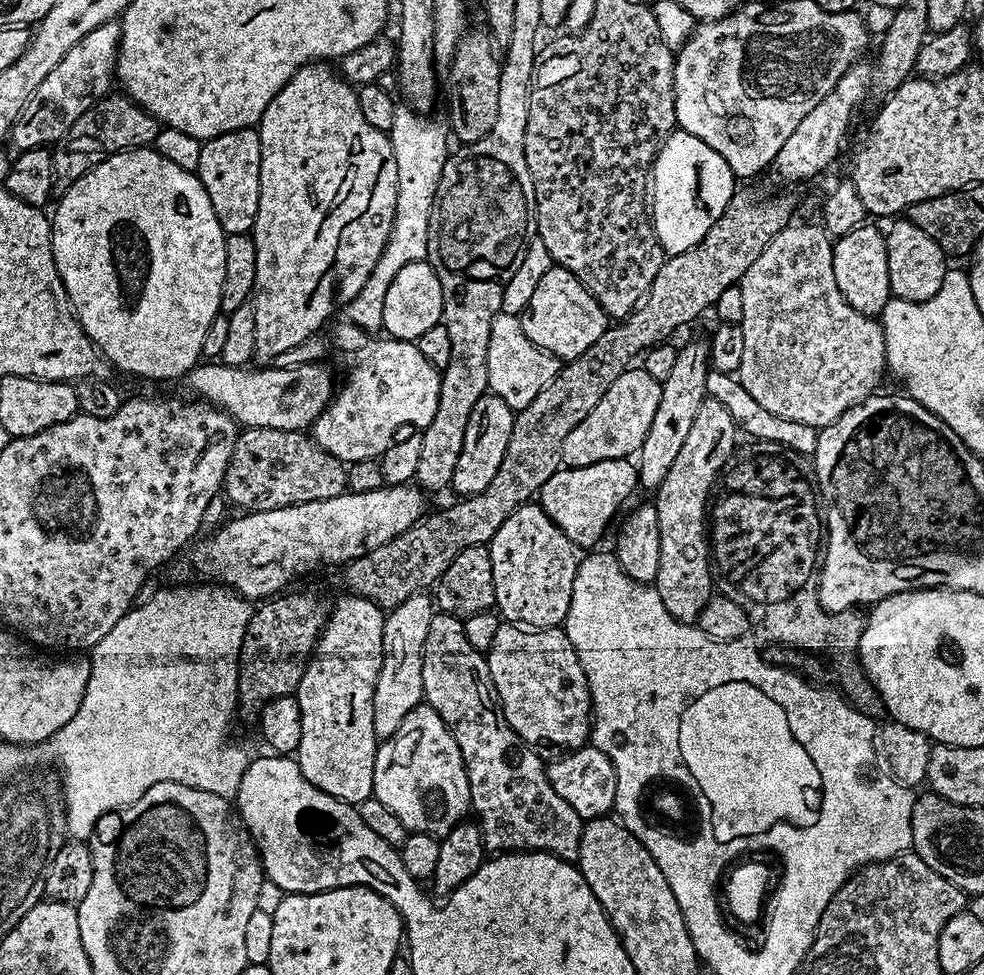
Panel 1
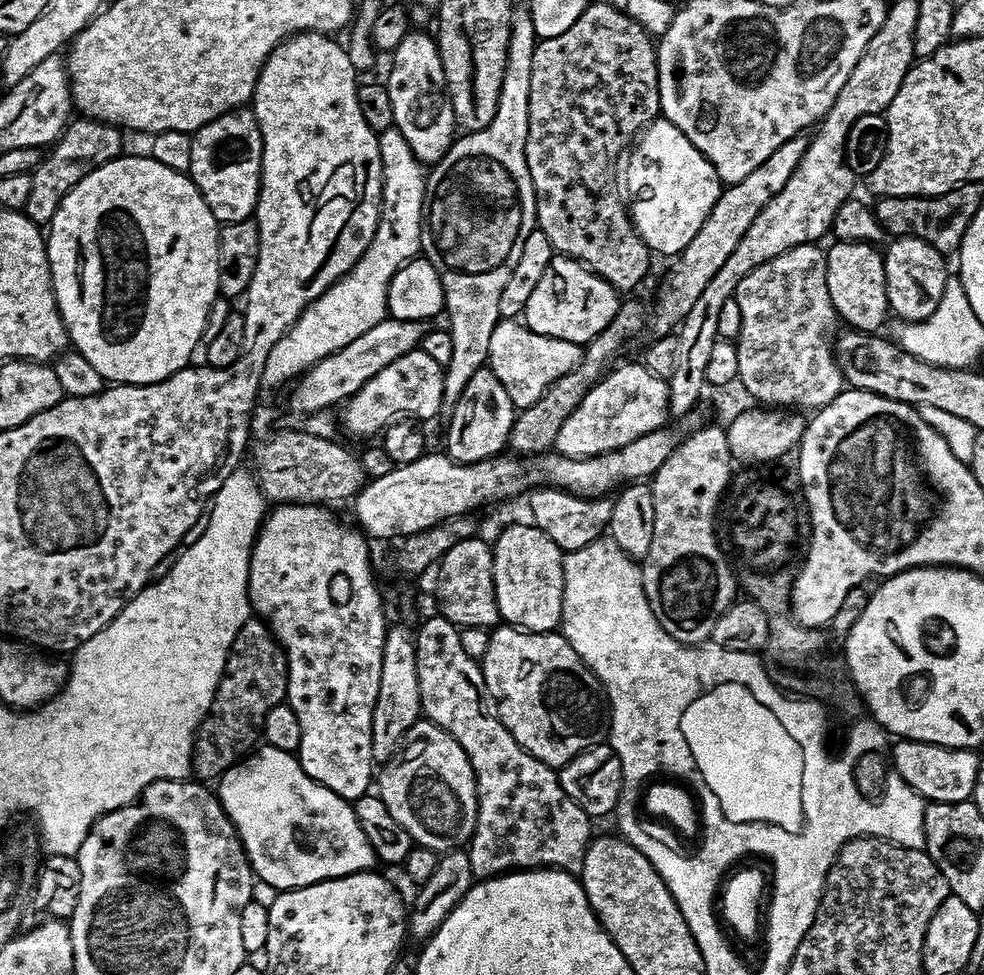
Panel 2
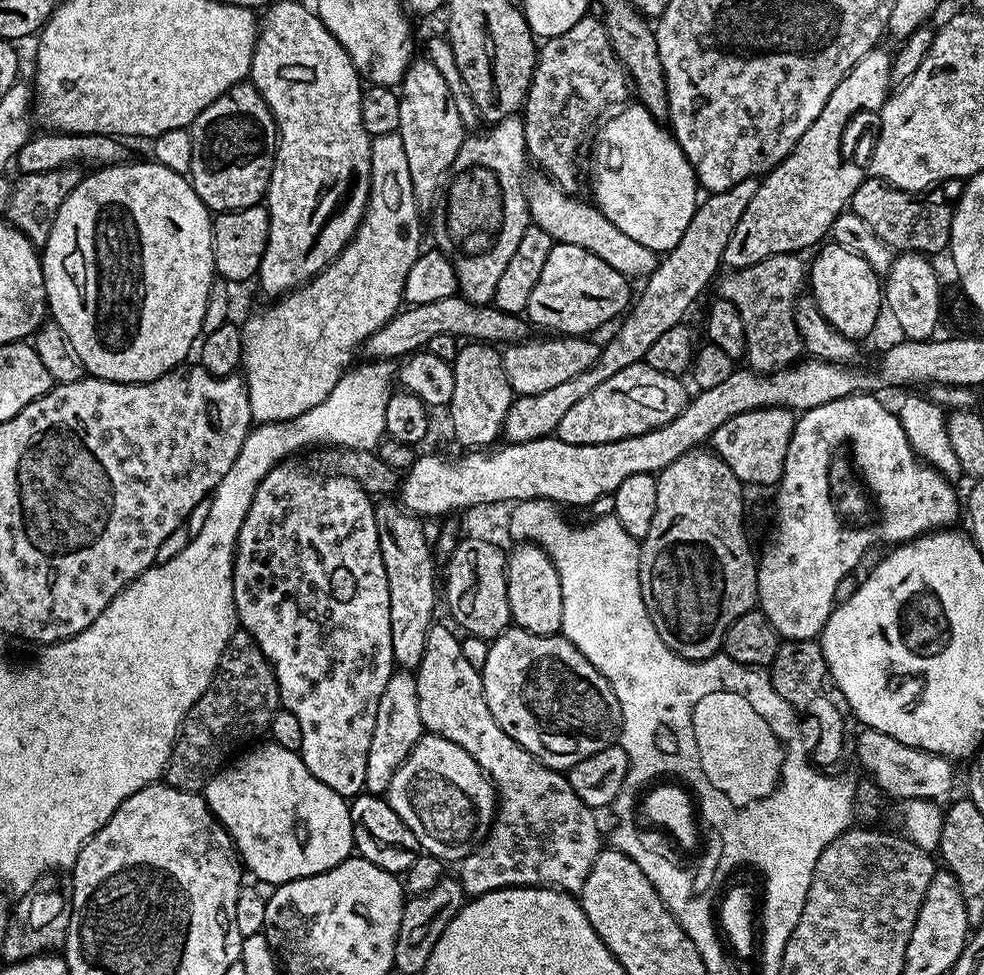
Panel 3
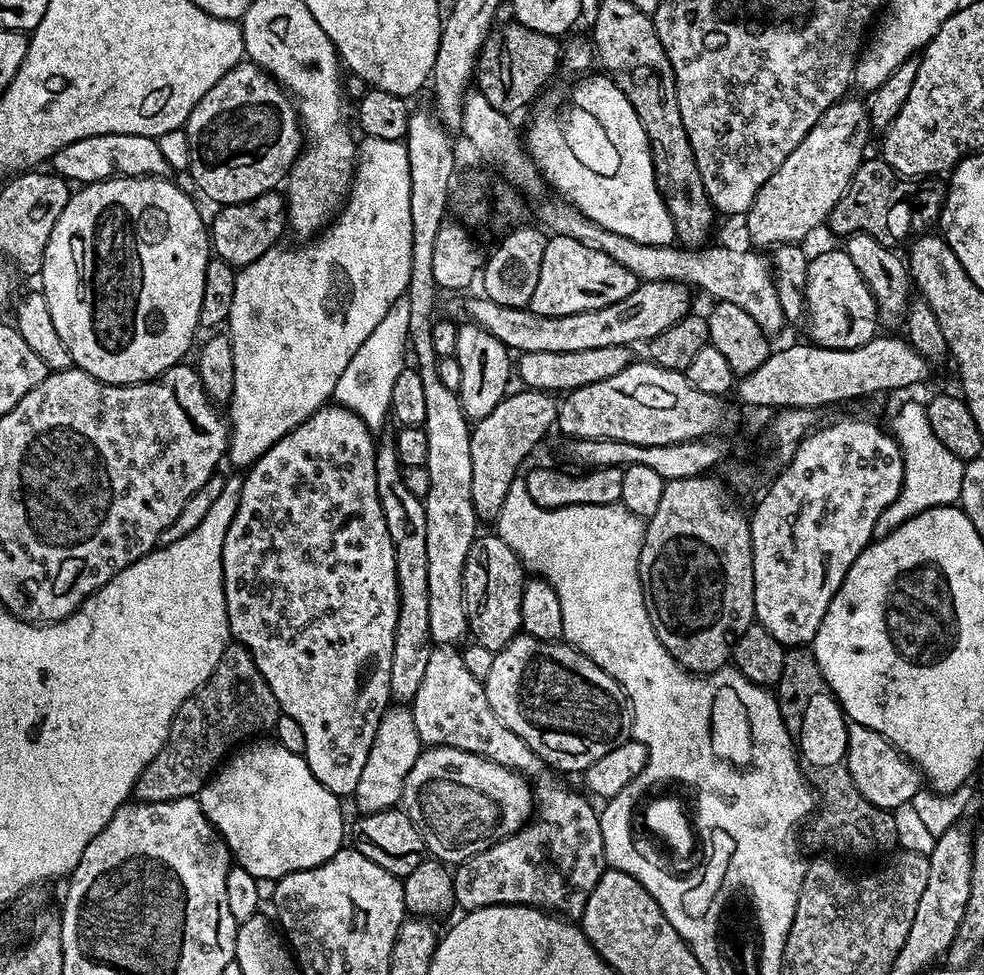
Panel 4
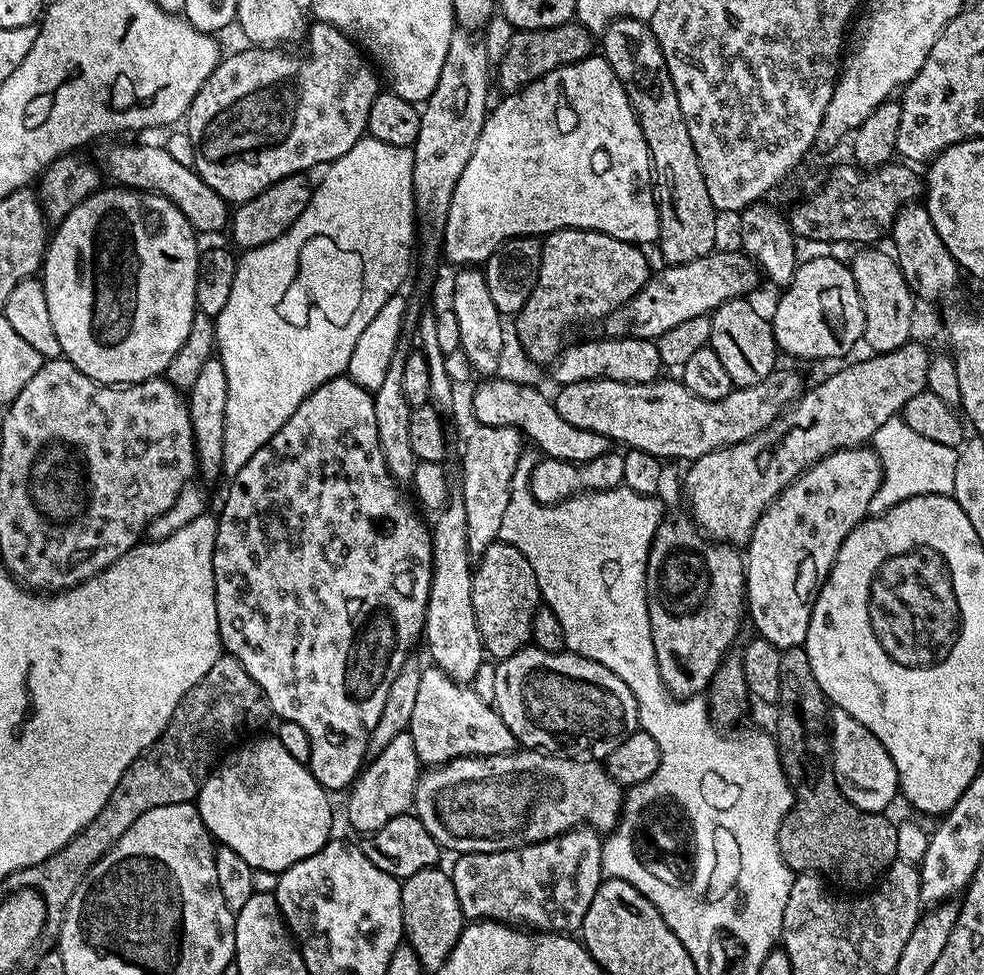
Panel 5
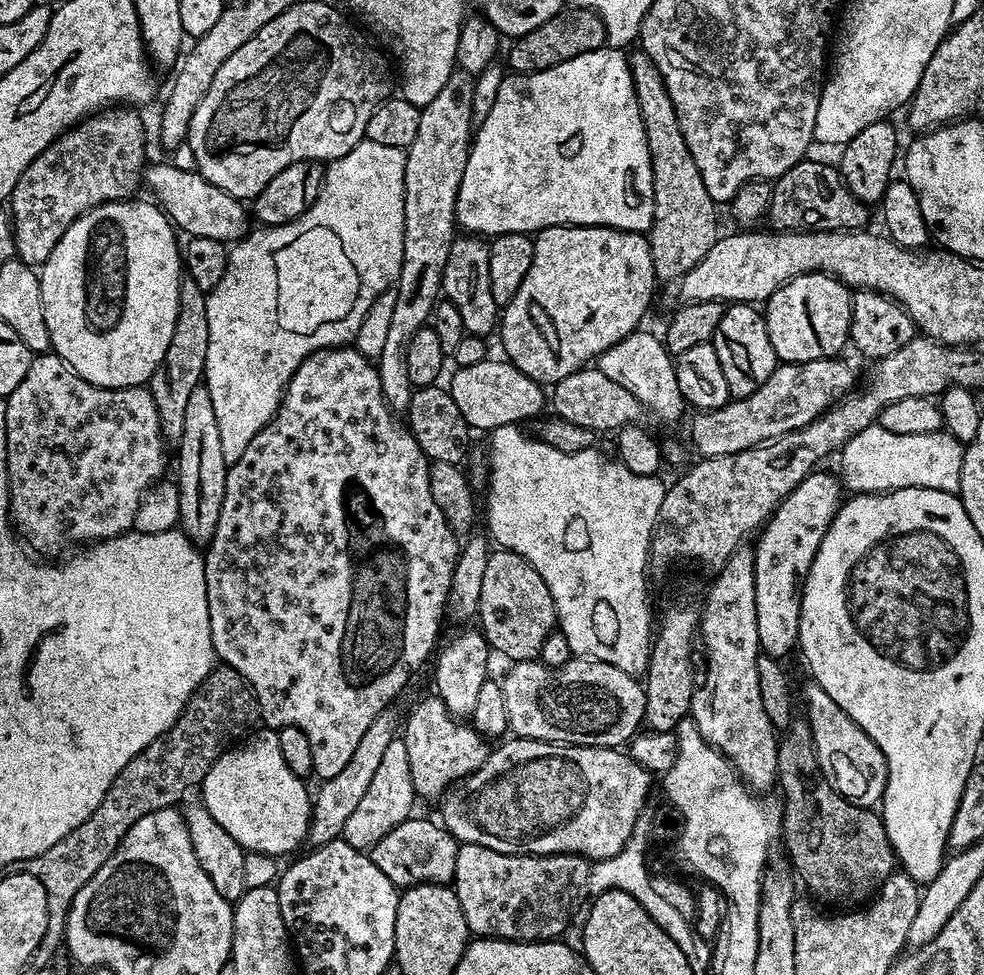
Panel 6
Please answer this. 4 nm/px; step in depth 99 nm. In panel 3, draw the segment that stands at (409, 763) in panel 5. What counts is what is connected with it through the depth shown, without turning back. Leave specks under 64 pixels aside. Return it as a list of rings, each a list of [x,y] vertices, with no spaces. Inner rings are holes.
[[[408,670],[393,671],[390,682],[386,682],[386,690],[382,690],[382,698],[378,698],[378,718],[374,718],[374,734],[370,738],[370,750],[366,754],[364,786],[369,793],[387,793],[398,766],[402,766],[410,750],[425,732],[422,714],[418,714],[415,675]]]

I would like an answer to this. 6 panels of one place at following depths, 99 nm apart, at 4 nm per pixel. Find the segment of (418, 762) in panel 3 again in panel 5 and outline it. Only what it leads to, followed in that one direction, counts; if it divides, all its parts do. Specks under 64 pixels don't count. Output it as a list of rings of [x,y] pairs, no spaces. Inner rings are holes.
[[[517,750],[505,752],[502,756],[462,756],[458,760],[450,760],[446,764],[432,766],[421,775],[416,783],[416,798],[414,801],[414,814],[430,830],[434,842],[440,844],[441,849],[454,852],[453,854],[510,851],[522,847],[523,844],[537,844],[543,840],[549,840],[560,836],[572,828],[583,828],[585,826],[595,828],[601,834],[607,834],[620,823],[622,809],[624,807],[625,789],[614,778],[610,778],[607,767],[603,763],[592,758],[573,758],[568,754],[553,754],[539,750]]]

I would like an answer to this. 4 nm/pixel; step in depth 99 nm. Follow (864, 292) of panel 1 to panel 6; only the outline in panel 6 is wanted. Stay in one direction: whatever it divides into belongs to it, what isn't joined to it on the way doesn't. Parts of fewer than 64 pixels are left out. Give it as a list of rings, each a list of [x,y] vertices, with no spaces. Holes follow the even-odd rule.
[[[807,272],[787,280],[766,302],[764,321],[777,361],[801,364],[836,358],[849,343],[852,292],[849,285],[827,272]]]

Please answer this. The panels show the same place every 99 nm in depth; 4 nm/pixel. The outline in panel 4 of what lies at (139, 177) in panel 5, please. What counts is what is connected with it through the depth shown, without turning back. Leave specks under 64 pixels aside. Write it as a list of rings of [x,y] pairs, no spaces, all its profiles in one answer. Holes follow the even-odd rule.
[[[94,134],[90,138],[78,138],[70,146],[62,146],[52,155],[51,171],[76,186],[97,184],[112,180],[116,176],[159,176],[169,175],[170,169],[154,136],[142,134]]]

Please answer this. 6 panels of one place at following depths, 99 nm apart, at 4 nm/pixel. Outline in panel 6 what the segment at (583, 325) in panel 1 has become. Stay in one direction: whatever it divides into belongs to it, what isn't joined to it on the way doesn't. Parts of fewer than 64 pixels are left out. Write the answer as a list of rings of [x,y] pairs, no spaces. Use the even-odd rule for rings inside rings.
[[[559,224],[558,226],[543,228],[542,231],[535,233],[532,245],[534,246],[534,262],[530,262],[530,271],[526,273],[526,278],[522,278],[522,286],[518,286],[518,294],[514,294],[510,303],[503,305],[502,315],[498,320],[498,335],[503,345],[506,346],[508,362],[541,386],[555,386],[559,380],[566,378],[566,374],[574,374],[579,368],[589,367],[597,356],[600,356],[606,350],[610,350],[610,346],[614,346],[614,342],[622,342],[622,338],[626,338],[643,325],[640,323],[643,322],[644,315],[647,314],[648,307],[652,304],[652,295],[656,292],[658,281],[650,254],[648,238],[642,232]]]

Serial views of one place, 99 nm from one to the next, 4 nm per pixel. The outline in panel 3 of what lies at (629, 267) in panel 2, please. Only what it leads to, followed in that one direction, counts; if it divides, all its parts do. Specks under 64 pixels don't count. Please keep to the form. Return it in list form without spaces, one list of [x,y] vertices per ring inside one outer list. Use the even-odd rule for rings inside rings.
[[[594,16],[582,17],[566,34],[549,36],[539,45],[536,69],[522,109],[524,147],[531,163],[533,160],[539,171],[571,193],[580,184],[576,159],[592,123],[611,104],[623,105],[630,96],[628,74],[610,46],[603,19],[595,20]]]

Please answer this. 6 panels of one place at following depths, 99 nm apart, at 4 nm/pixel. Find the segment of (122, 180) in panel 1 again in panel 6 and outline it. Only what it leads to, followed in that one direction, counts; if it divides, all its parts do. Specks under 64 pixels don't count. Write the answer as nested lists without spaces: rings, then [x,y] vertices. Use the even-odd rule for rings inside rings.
[[[133,198],[127,202],[99,204],[86,214],[79,216],[62,234],[58,246],[50,254],[50,258],[39,269],[40,289],[42,290],[42,306],[46,318],[46,330],[50,330],[51,351],[61,356],[71,368],[86,382],[103,388],[138,388],[147,385],[148,379],[158,370],[158,362],[162,362],[162,354],[166,354],[166,346],[170,346],[170,337],[174,335],[174,322],[178,322],[178,294],[182,279],[182,244],[176,241],[177,229],[167,212],[155,202]]]

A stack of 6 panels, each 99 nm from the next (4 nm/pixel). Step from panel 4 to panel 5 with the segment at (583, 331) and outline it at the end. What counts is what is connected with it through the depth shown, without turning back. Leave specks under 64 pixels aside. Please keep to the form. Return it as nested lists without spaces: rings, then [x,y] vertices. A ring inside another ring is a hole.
[[[714,250],[709,256],[703,256],[694,262],[661,267],[661,272],[653,271],[642,290],[638,290],[632,300],[627,300],[604,317],[603,335],[610,338],[655,340],[657,336],[666,334],[666,330],[686,322],[686,318],[707,316],[715,312],[719,304],[747,297],[748,291],[756,284],[756,276],[758,277],[756,265],[743,251],[720,251]]]

